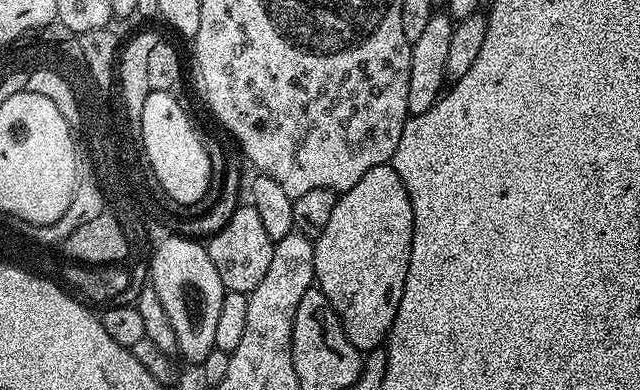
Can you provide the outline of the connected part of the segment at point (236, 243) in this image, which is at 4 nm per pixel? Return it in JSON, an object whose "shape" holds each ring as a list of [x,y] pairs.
{"shape":[[[253,203],[239,204],[232,219],[228,219],[228,223],[224,223],[224,227],[205,242],[208,259],[212,259],[216,275],[220,275],[223,290],[248,295],[253,289],[260,287],[260,279],[264,279],[264,274],[272,263],[274,243],[260,219],[260,211],[256,211]]]}

